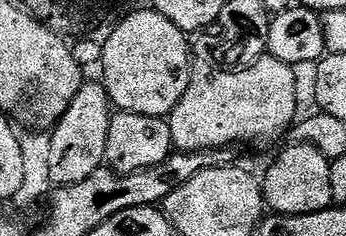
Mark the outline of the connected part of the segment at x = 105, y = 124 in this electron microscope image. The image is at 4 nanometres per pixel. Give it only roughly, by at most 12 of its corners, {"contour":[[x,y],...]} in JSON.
{"contour":[[85,82],[49,132],[52,185],[104,167],[112,115],[102,83]]}

